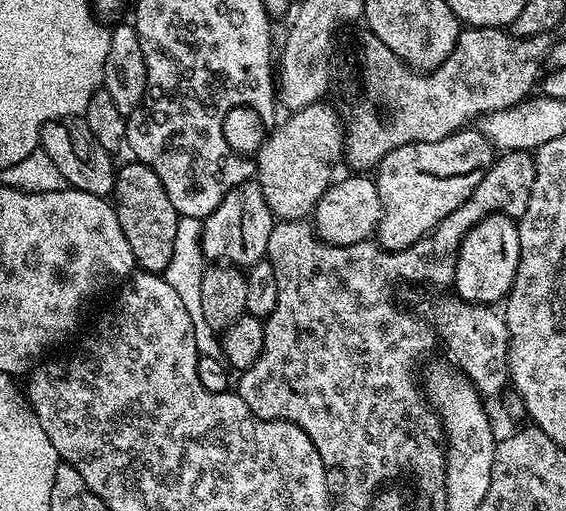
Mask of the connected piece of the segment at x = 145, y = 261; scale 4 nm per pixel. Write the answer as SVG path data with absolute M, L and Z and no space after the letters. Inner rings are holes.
M129 161L125 166L121 165L116 172L113 204L136 266L146 273L164 274L173 257L180 216L170 202L157 173L136 161Z

